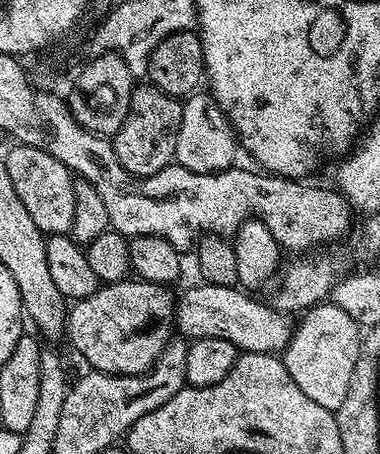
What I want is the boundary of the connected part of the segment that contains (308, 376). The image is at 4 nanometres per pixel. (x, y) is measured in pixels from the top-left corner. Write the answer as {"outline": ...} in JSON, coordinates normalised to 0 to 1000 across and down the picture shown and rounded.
{"outline":[[[853,663],[816,676],[789,696],[771,722],[766,751],[745,775],[745,797],[755,822],[766,822],[766,839],[776,839],[776,848],[829,883],[829,892],[850,892],[850,901],[884,910],[911,881],[913,857],[924,848],[924,822],[945,786],[953,736],[939,709],[884,670]]]}

